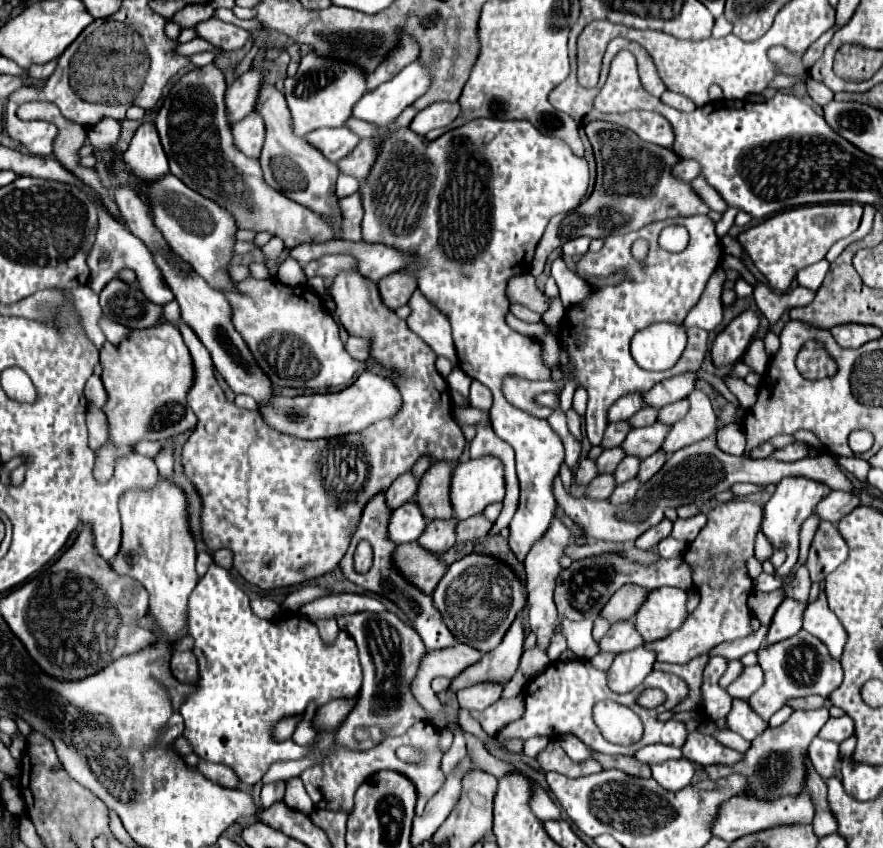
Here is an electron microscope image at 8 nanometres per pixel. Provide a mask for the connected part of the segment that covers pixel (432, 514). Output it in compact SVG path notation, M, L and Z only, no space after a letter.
M441 460L433 462L431 468L423 474L417 490L417 504L421 506L421 512L425 518L451 518L453 506L449 498L449 484L453 474L455 462Z

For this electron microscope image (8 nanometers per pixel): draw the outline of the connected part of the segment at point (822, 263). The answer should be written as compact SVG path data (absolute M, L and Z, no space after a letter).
M819 260L817 264L799 270L797 272L797 280L799 280L801 286L805 286L809 290L817 290L821 286L827 270L829 270L829 262L827 260Z

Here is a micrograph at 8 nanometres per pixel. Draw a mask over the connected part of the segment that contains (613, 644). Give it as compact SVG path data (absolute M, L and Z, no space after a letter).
M629 618L625 622L611 624L609 632L599 642L599 648L603 652L621 654L621 652L627 652L627 650L637 648L639 644L643 644L643 638L641 638L641 634L637 634L637 630L633 626L633 618Z

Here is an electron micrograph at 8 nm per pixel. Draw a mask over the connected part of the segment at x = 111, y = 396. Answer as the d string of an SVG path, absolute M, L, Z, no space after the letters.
M165 322L147 330L131 330L117 346L105 342L101 352L101 380L107 382L107 414L111 426L109 444L97 450L95 478L107 482L113 476L117 456L131 452L139 440L167 440L197 426L197 416L187 406L187 390L193 386L193 358L181 332Z

